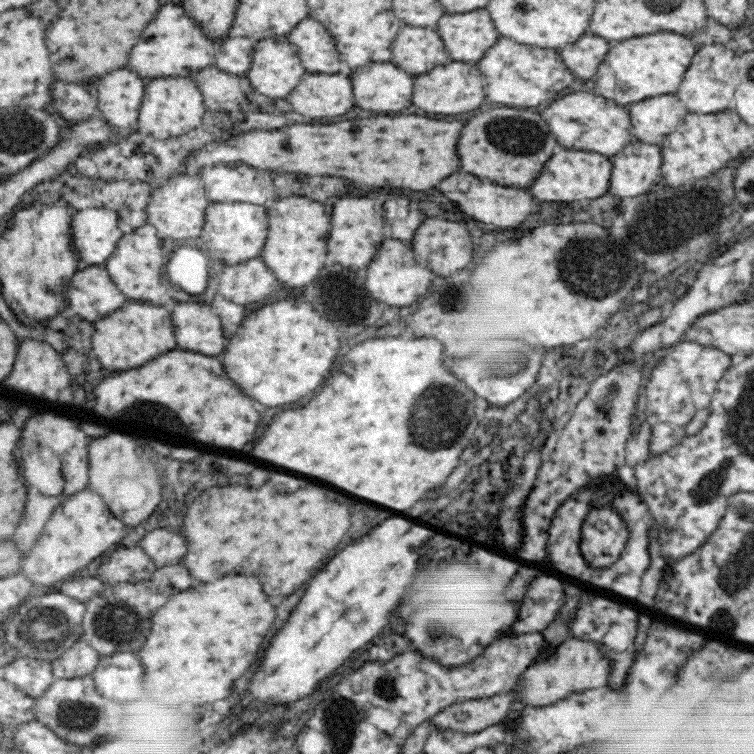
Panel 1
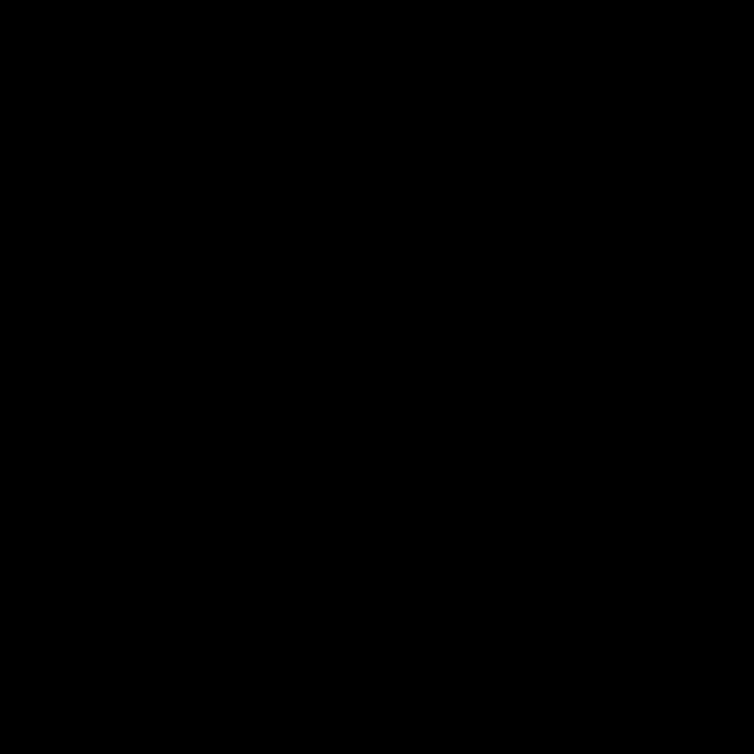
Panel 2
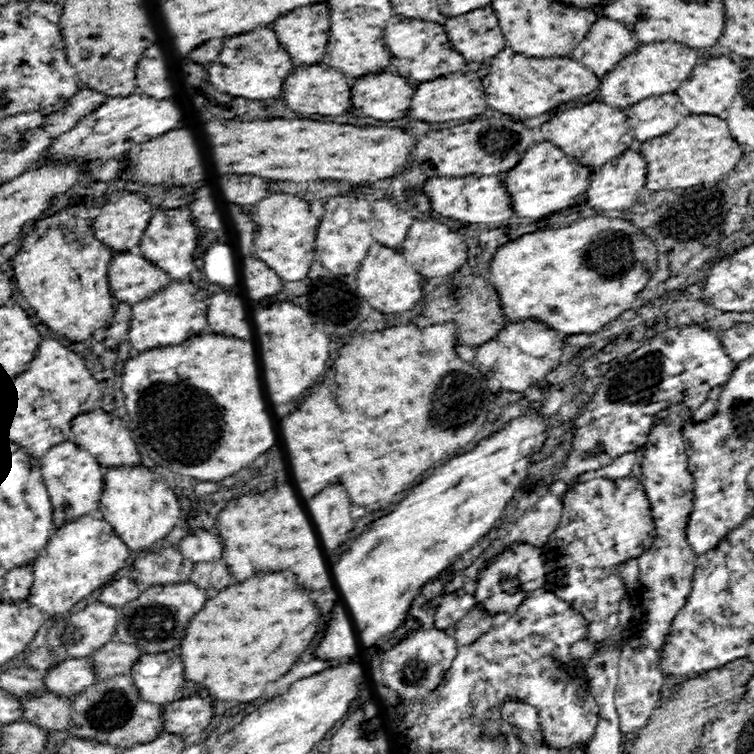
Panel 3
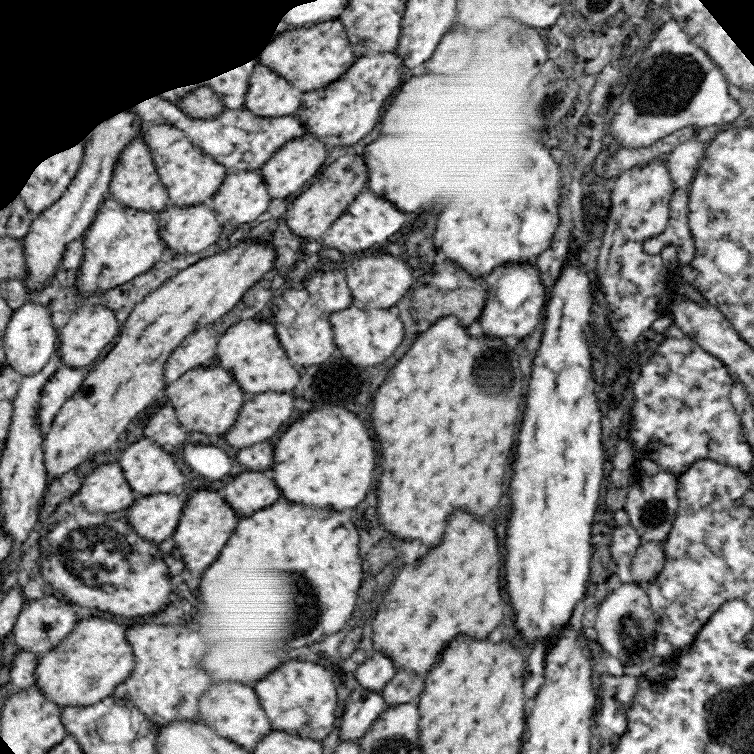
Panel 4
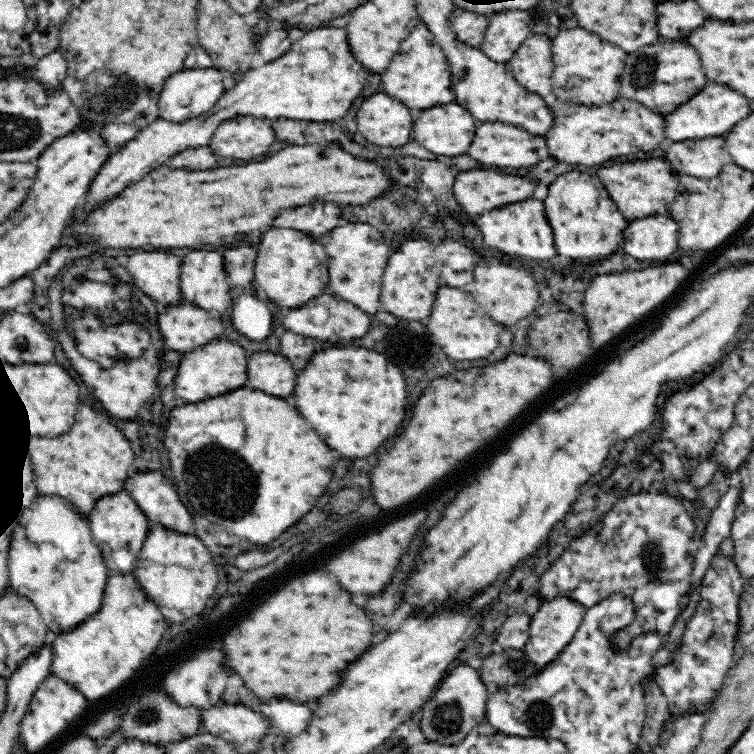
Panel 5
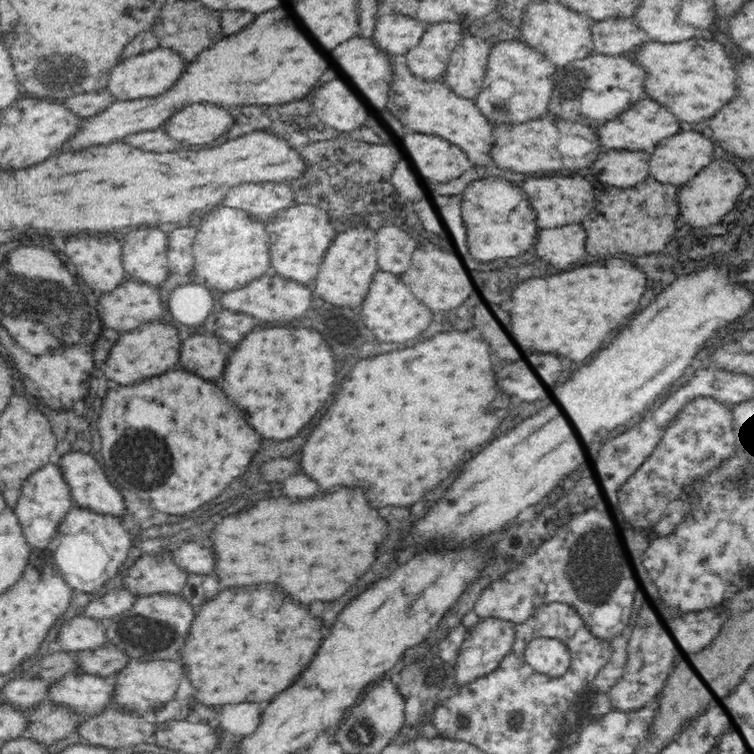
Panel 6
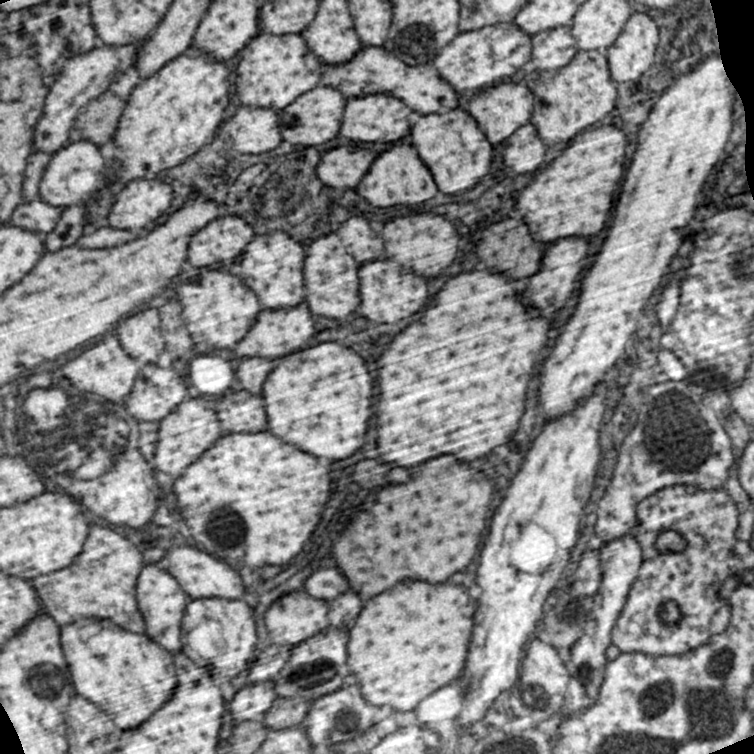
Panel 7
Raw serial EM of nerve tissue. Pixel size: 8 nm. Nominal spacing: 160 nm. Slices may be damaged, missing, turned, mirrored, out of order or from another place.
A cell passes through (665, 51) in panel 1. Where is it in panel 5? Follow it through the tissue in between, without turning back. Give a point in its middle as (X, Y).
(714, 112)

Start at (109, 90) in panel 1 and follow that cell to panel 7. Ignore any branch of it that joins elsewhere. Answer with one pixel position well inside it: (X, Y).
(74, 172)

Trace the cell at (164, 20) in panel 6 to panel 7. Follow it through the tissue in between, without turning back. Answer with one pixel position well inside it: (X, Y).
(96, 124)

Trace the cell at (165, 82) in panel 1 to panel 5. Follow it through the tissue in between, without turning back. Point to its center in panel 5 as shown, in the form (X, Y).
(242, 137)

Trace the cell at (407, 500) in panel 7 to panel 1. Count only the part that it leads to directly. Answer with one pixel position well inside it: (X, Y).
(284, 540)

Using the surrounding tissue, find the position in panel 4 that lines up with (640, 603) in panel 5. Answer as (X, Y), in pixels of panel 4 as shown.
(717, 442)

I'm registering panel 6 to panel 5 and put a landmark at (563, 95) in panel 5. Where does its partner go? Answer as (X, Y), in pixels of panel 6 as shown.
(489, 103)

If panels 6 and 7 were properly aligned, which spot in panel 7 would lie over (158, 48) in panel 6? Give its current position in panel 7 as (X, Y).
(64, 151)

